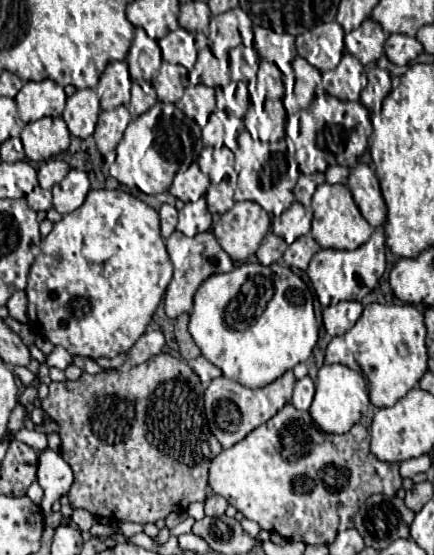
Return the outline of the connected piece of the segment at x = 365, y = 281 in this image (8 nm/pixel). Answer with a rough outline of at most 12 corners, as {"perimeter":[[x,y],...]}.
{"perimeter":[[385,235],[321,249],[307,275],[323,307],[361,301],[385,271]]}

